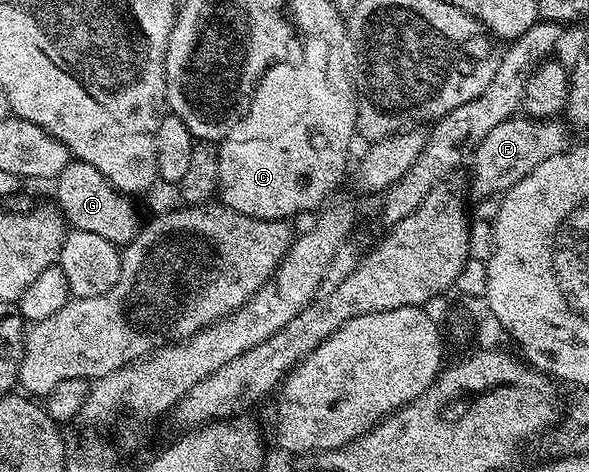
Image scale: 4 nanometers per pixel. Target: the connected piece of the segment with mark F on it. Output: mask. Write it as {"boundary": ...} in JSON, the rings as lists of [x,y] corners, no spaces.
{"boundary":[[[516,114],[501,122],[501,126],[493,126],[493,130],[489,130],[483,141],[473,148],[475,157],[471,160],[472,194],[498,197],[517,182],[521,182],[521,178],[525,178],[537,166],[541,166],[541,162],[568,151],[573,141],[566,127],[568,125],[559,118],[532,120],[526,114]]]}

